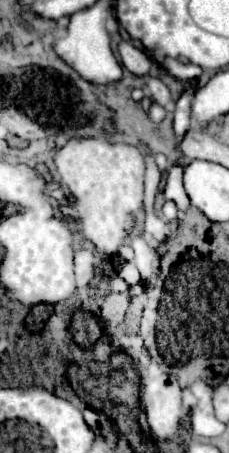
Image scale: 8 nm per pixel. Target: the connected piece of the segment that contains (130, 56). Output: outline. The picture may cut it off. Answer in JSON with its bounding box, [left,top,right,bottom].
[118,40,152,76]

